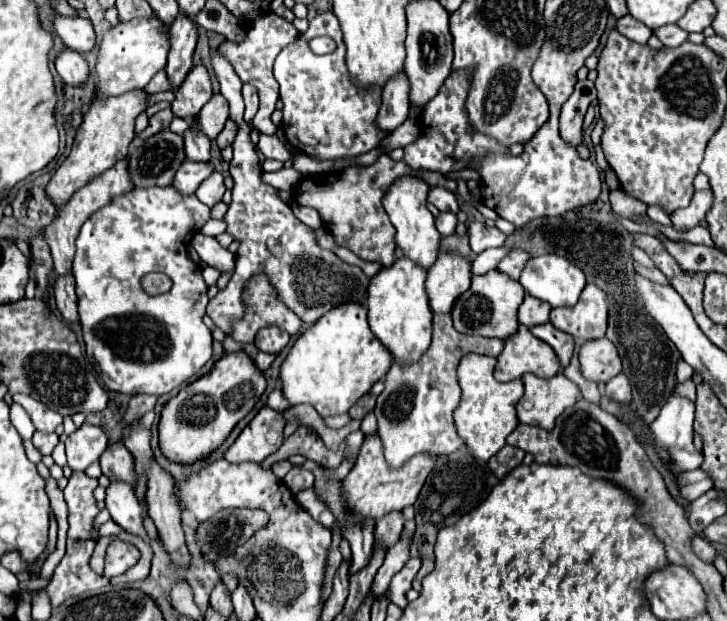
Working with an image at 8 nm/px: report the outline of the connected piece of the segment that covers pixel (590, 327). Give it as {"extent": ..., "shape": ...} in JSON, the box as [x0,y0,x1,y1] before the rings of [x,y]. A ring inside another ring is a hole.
{"extent":[550,284,608,340],"shape":[[[588,284],[576,306],[572,308],[554,308],[550,314],[550,322],[574,338],[582,340],[594,340],[604,338],[608,328],[608,300],[606,294],[594,286]]]}

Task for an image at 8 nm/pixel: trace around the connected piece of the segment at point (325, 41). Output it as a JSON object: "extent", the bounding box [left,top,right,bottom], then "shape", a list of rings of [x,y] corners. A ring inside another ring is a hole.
{"extent":[309,36,336,55],"shape":[[[326,36],[317,37],[309,42],[311,50],[318,55],[324,55],[333,52],[336,49],[335,42]]]}

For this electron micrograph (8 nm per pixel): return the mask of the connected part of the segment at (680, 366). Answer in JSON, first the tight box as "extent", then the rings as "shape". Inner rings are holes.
{"extent":[676,359,693,383],"shape":[[[682,359],[678,361],[678,364],[676,365],[678,383],[684,383],[685,381],[692,379],[693,372],[692,367],[686,364]]]}

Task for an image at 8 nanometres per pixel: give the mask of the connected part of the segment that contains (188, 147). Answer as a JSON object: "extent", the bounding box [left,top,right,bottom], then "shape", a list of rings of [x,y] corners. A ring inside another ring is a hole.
{"extent":[184,128,210,162],"shape":[[[190,128],[184,132],[184,150],[190,162],[210,162],[210,140],[202,138],[202,134],[194,134]]]}

